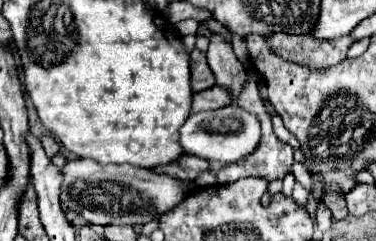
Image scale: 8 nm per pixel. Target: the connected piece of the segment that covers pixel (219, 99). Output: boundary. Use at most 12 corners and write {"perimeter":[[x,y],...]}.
{"perimeter":[[221,87],[193,95],[191,113],[213,111],[229,105],[229,95]]}

